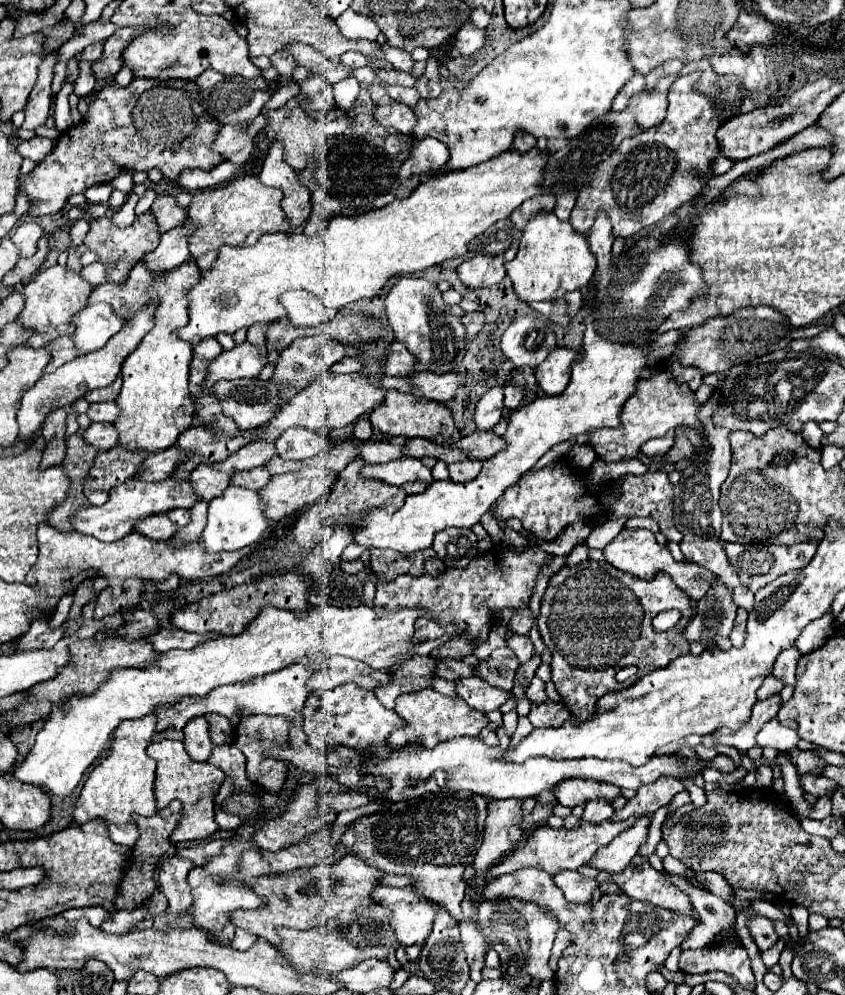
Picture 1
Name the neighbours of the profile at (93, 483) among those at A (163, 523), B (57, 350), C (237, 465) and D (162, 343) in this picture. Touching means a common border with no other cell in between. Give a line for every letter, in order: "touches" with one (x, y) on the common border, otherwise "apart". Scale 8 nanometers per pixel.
A: apart
B: apart
C: apart
D: touches (132, 451)

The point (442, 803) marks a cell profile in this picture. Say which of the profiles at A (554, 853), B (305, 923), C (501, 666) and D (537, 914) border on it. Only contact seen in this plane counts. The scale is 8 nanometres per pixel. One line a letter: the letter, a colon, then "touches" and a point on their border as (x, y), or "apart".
A: apart
B: touches (365, 863)
C: apart
D: touches (481, 933)

